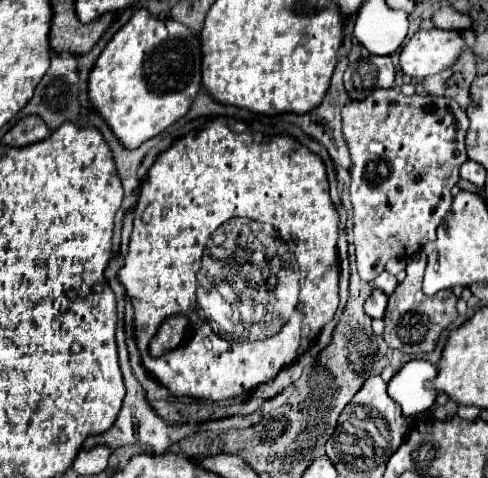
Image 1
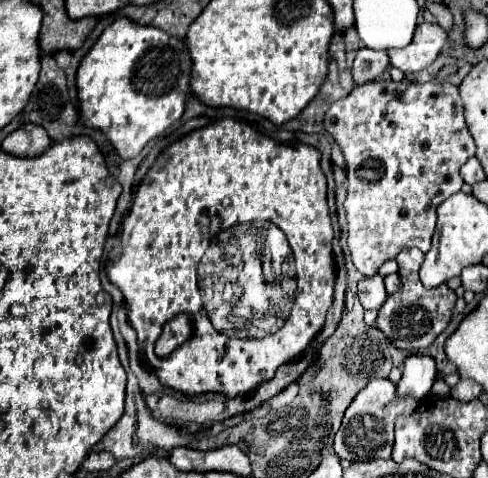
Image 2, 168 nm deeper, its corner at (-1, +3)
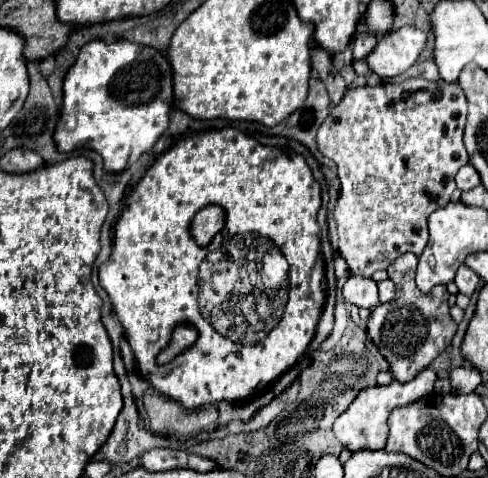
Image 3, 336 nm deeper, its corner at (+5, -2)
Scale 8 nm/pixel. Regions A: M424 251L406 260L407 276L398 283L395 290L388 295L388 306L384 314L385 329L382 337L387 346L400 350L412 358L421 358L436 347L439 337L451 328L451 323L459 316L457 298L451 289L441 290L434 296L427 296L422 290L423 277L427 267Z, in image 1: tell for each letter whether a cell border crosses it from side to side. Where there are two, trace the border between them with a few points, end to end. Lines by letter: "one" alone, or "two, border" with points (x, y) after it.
A: one

